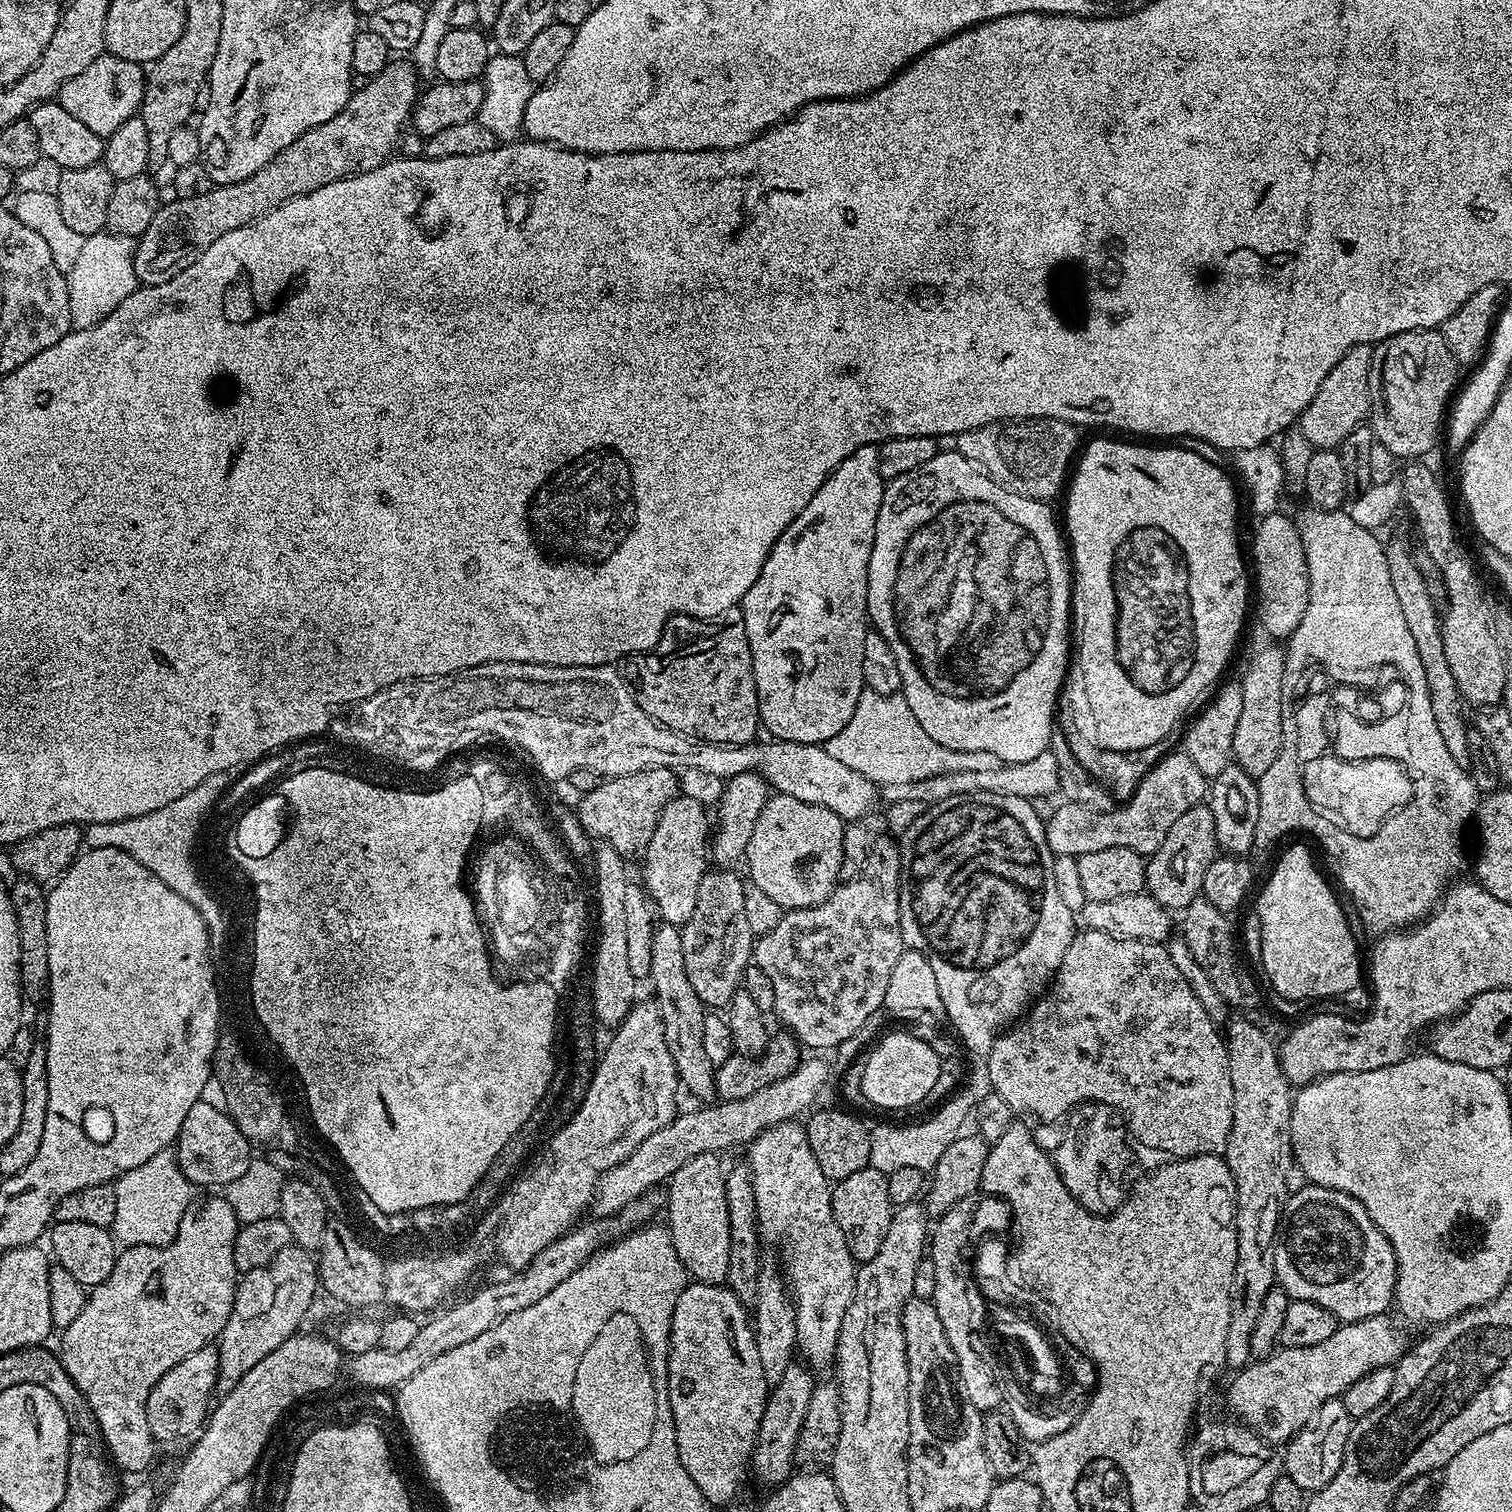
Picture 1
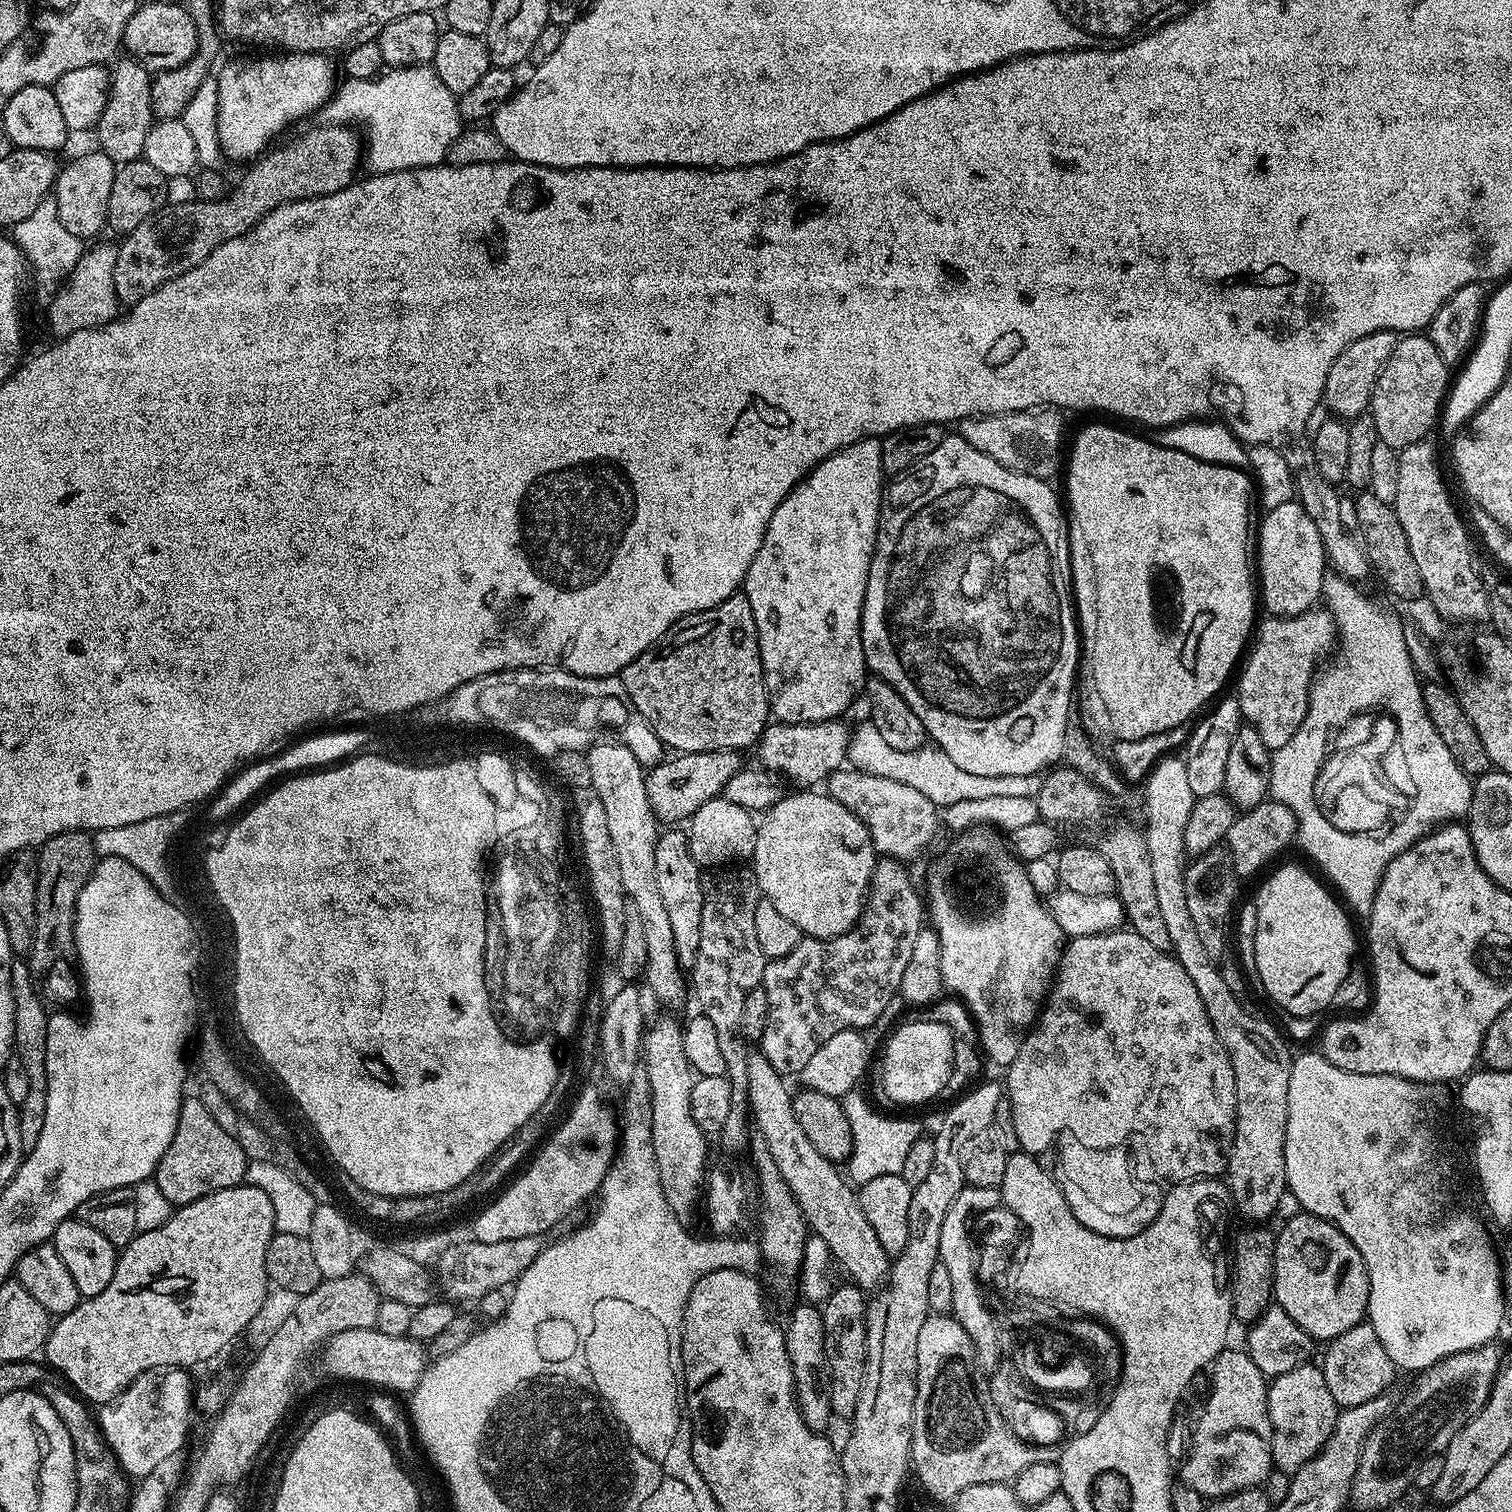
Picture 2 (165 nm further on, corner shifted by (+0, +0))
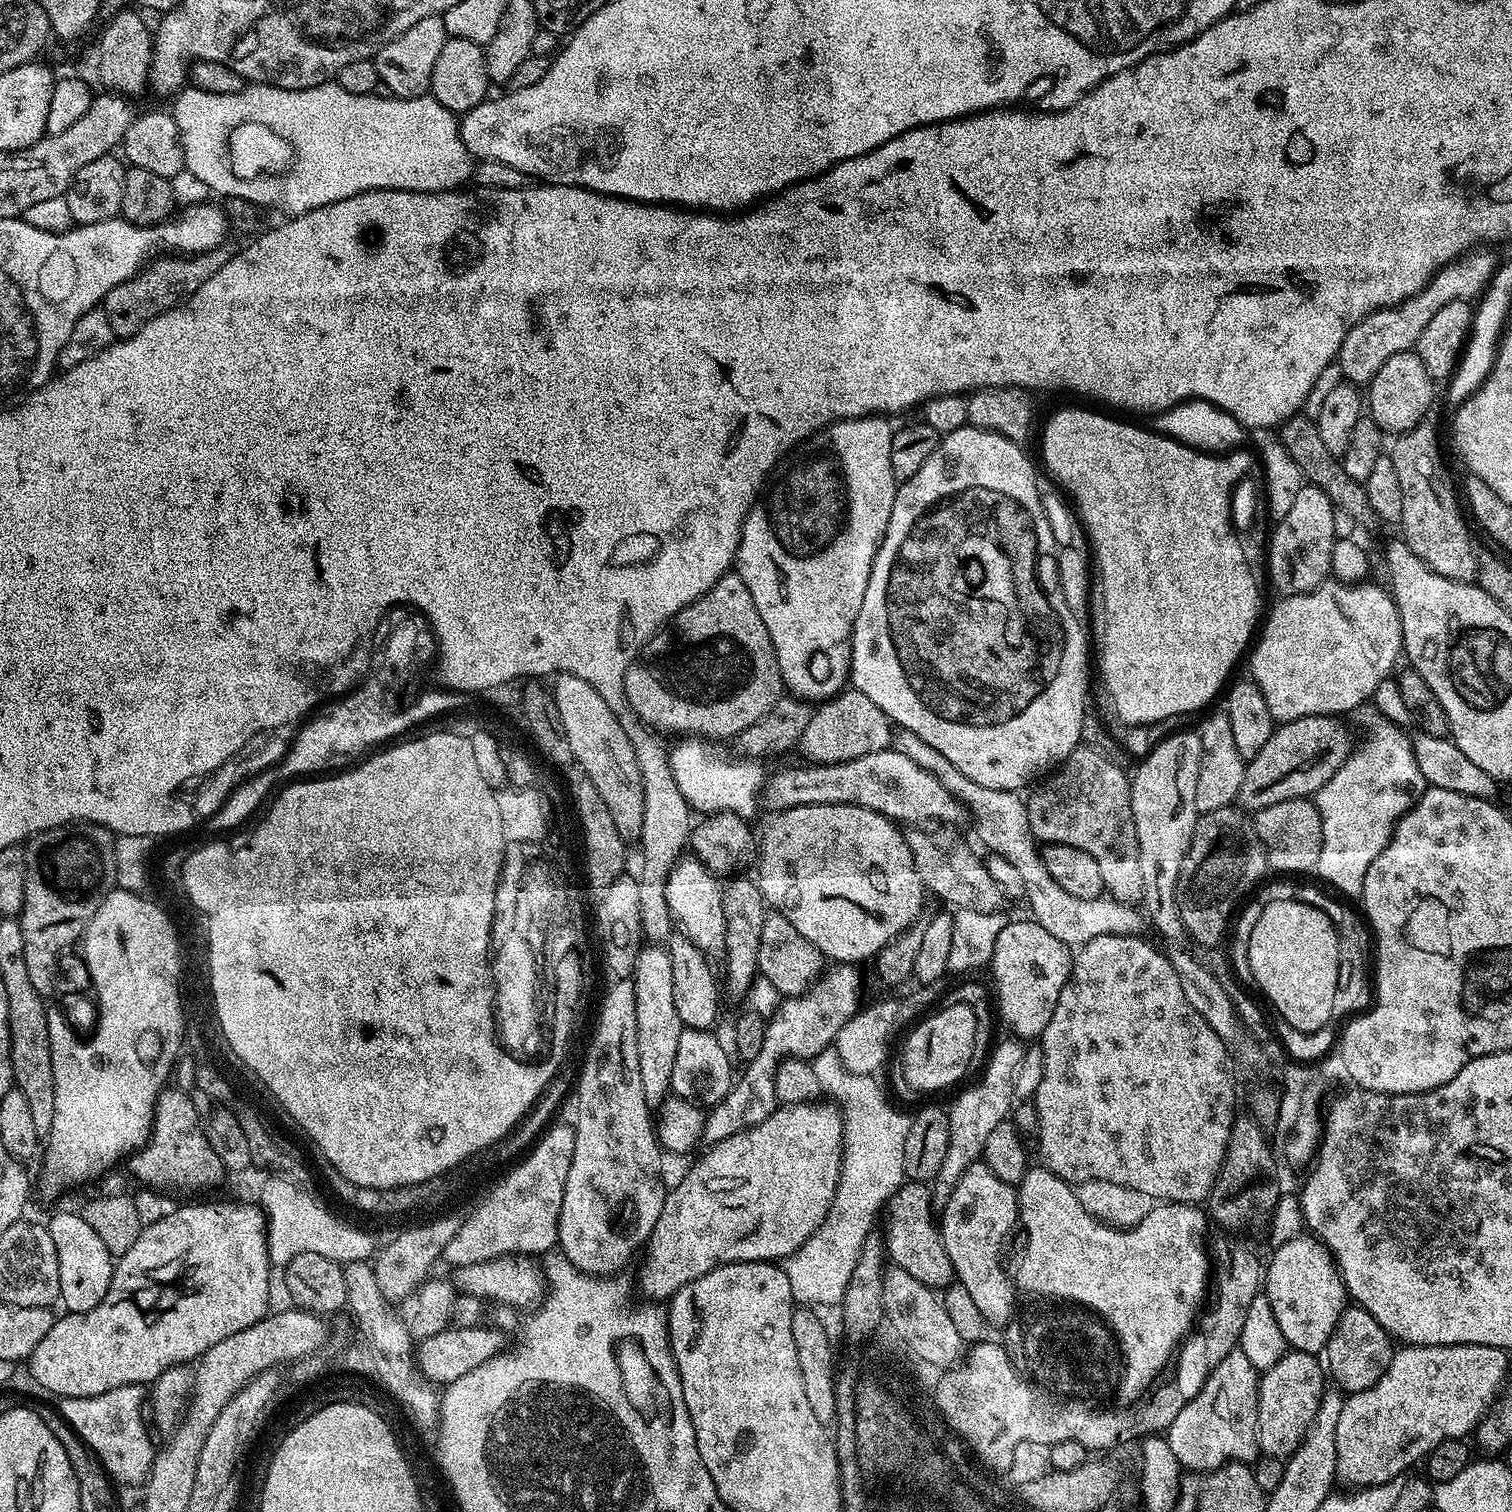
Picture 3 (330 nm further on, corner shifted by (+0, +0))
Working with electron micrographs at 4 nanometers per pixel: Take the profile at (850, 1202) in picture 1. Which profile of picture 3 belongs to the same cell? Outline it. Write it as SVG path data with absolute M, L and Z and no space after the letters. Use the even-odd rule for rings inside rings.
M908 1180L901 1184L900 1189L888 1199L887 1216L884 1228L882 1224L887 1259L895 1267L906 1270L910 1278L918 1278L918 1282L922 1282L927 1288L943 1290L953 1283L950 1254L946 1254L946 1246L942 1246L929 1185L918 1180Z

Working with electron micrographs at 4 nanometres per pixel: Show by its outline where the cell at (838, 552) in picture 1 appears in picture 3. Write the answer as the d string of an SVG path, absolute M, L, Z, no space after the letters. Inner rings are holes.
M883 415L837 420L820 429L816 435L808 437L802 448L804 457L801 460L795 460L795 455L788 454L776 465L770 479L757 496L755 504L746 514L742 526L740 545L734 561L735 571L742 578L742 582L746 582L746 590L750 590L754 606L758 606L758 614L762 614L762 622L766 622L766 630L770 630L770 642L774 642L785 689L791 695L809 702L823 702L835 696L845 687L850 676L854 618L858 618L858 610L862 610L862 598L866 598L866 582L870 582L872 563L878 554L878 546L886 534L886 526L890 522L890 510L894 510L894 498L898 487L898 482L890 470L890 442L894 428L884 420L887 419Z

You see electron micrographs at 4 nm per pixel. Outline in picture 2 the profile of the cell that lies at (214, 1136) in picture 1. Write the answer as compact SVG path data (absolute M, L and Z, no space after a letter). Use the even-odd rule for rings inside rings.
M199 1095L191 1096L180 1101L180 1117L174 1138L166 1154L162 1154L154 1173L158 1190L166 1194L173 1206L189 1204L211 1192L245 1183L249 1163L235 1135L222 1130L222 1126L214 1122Z

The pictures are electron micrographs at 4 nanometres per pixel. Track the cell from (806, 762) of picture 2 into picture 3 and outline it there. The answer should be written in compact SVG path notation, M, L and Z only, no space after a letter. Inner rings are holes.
M849 687L835 696L823 701L813 711L806 730L802 733L798 752L805 756L805 761L814 764L837 764L862 758L862 754L878 754L894 744L894 725L887 714L878 710L872 699L866 698L857 688Z

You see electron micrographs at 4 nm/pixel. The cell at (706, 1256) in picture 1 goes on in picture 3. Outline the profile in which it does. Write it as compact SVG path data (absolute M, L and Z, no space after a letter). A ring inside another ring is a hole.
M656 942L641 947L630 979L637 998L639 1077L646 1102L649 1106L659 1106L671 1093L674 1054L678 1054L678 1038L685 1030L674 1007L674 969L670 967L667 947Z

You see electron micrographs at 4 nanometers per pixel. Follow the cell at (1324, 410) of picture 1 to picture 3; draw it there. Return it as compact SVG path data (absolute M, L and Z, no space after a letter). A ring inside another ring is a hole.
M1473 250L1464 253L1456 260L1452 260L1444 268L1440 268L1432 276L1432 280L1418 294L1406 298L1401 304L1396 304L1393 308L1380 308L1377 312L1372 312L1362 322L1358 322L1346 334L1346 338L1340 347L1338 363L1344 380L1349 384L1357 386L1367 386L1371 384L1374 374L1382 370L1382 365L1388 359L1394 358L1394 354L1399 352L1411 352L1418 342L1418 334L1442 310L1442 306L1447 306L1455 300L1475 301L1488 287L1498 267L1498 259L1492 250Z

